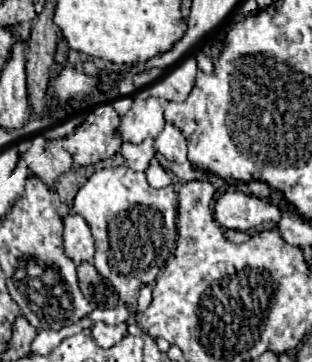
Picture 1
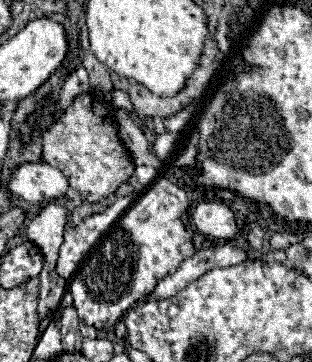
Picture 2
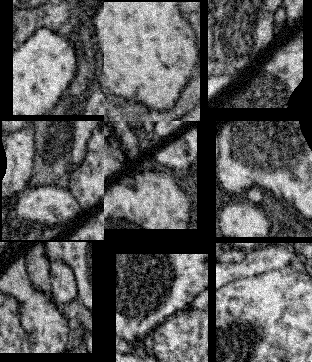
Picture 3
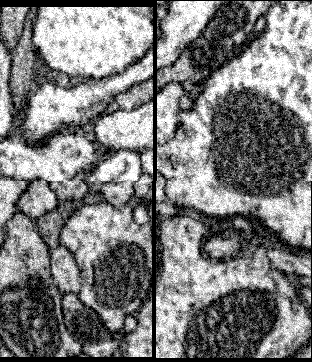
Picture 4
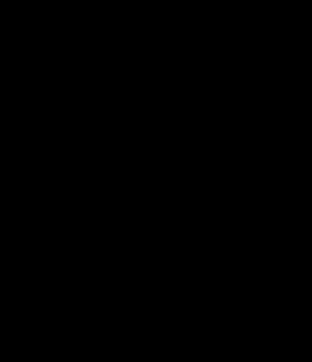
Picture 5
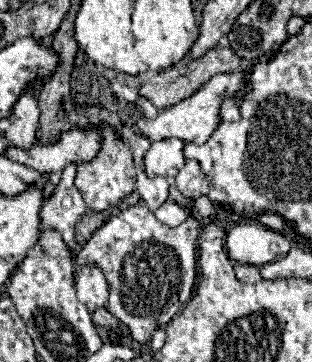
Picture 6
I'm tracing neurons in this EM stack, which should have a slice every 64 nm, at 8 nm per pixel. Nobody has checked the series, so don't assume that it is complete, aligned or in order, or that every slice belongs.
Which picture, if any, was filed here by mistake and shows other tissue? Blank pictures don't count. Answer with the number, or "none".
none

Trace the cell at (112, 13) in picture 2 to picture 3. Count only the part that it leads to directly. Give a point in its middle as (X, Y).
(134, 43)

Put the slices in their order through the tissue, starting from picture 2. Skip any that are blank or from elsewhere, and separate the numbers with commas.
2, 3, 6, 1, 4

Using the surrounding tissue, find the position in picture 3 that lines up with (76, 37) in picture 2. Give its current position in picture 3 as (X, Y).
(91, 52)

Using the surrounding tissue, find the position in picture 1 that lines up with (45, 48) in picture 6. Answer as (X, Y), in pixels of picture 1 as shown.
(27, 32)

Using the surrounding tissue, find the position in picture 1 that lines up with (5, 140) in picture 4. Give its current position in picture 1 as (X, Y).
(25, 122)

